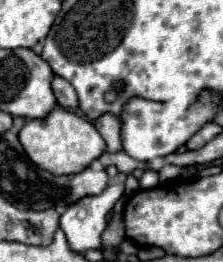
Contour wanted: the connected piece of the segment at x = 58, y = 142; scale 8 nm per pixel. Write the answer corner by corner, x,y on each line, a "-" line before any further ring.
56,108
44,120
30,120
18,134
20,144
24,146
28,158
42,170
62,176
62,174
78,174
86,170
92,160
100,158
106,144
94,124
76,112
68,112
64,108

